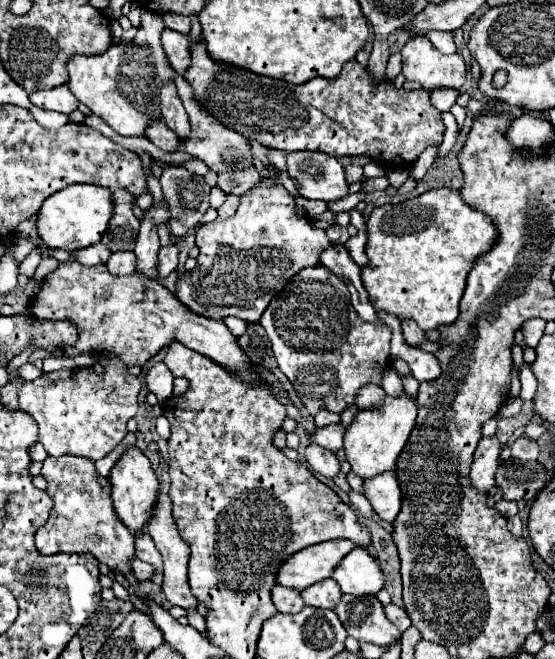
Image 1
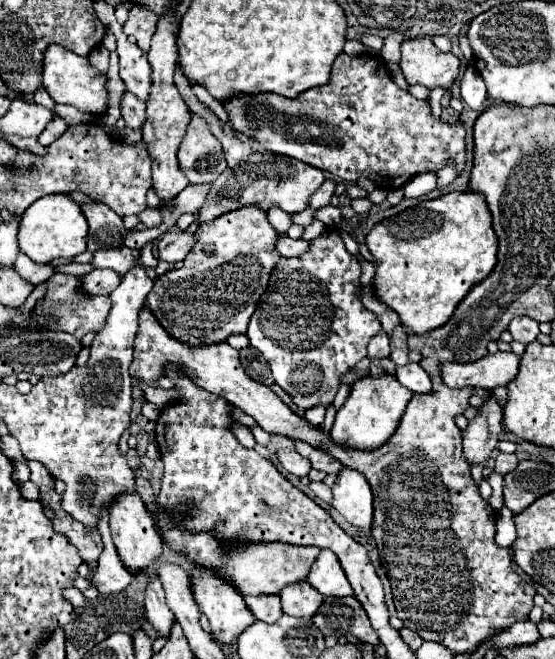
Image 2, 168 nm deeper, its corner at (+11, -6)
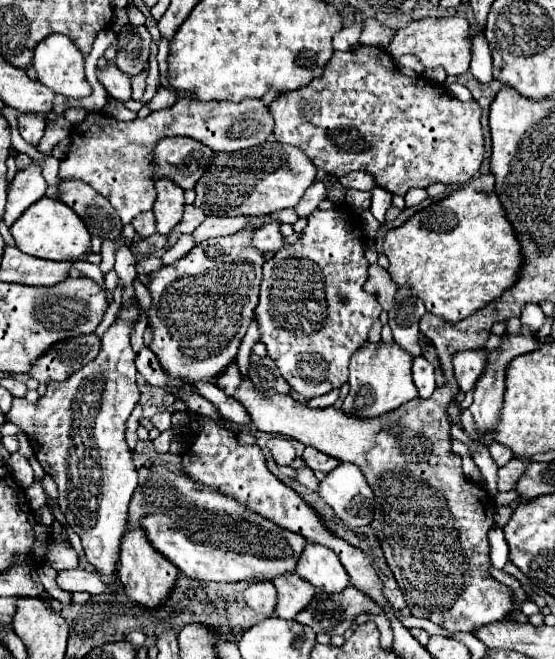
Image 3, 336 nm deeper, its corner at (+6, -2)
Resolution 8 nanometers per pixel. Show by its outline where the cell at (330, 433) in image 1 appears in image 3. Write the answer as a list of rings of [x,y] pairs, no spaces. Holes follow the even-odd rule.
[[[310,446],[304,448],[304,454],[302,454],[304,462],[312,468],[312,470],[320,470],[320,472],[332,472],[340,462],[336,458],[330,458],[328,454],[322,454],[320,450],[314,450]]]

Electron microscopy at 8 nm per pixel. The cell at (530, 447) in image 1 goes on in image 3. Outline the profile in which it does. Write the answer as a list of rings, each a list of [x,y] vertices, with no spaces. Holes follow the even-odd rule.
[[[512,458],[508,464],[504,464],[498,472],[498,490],[500,492],[512,490],[514,482],[518,482],[524,468],[526,468],[526,464],[520,458]]]

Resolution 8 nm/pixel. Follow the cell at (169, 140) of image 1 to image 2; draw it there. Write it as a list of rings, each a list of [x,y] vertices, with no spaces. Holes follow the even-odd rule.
[[[125,90],[121,96],[121,114],[129,128],[143,128],[145,102],[137,102],[137,98],[133,98],[133,94],[129,94],[129,90]]]

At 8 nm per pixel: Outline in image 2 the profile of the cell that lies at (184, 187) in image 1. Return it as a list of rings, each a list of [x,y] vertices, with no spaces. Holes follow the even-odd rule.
[[[147,208],[139,214],[139,220],[147,226],[147,228],[155,228],[161,224],[161,210],[157,208]]]

